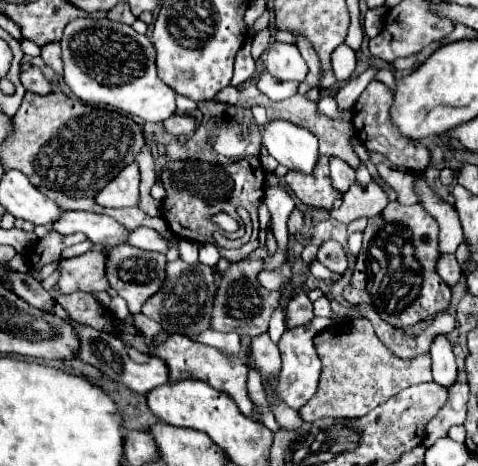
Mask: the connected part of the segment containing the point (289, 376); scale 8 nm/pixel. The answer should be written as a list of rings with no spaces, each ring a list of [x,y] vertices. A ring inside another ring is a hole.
[[[315,318],[311,322],[309,328],[297,328],[297,330],[287,330],[281,340],[279,340],[279,350],[281,350],[281,358],[283,358],[283,368],[279,374],[279,380],[273,382],[273,386],[277,388],[277,398],[283,400],[289,408],[299,410],[315,392],[317,392],[317,384],[319,384],[319,372],[321,372],[321,360],[317,358],[317,352],[313,350],[313,336],[325,328],[329,328],[333,324],[333,320],[329,318]]]

